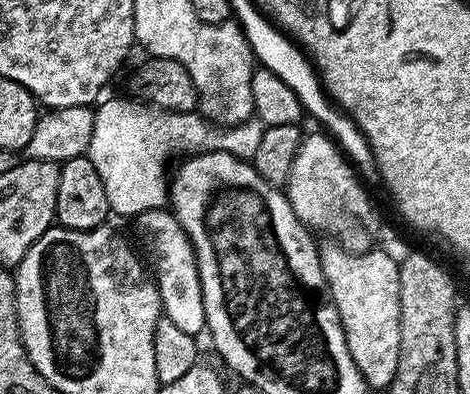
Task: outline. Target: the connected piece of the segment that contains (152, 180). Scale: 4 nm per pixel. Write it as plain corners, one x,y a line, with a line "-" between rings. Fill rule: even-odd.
129,97
104,98
94,110
91,141
86,156
99,173
107,194
110,210
117,216
136,217
147,210
162,208
169,199
167,173
165,165
170,151
177,148
184,154
196,155
200,152
229,152
241,160
251,161
262,138
263,124
256,118
250,118
243,124
213,128
198,112
171,113
158,110

